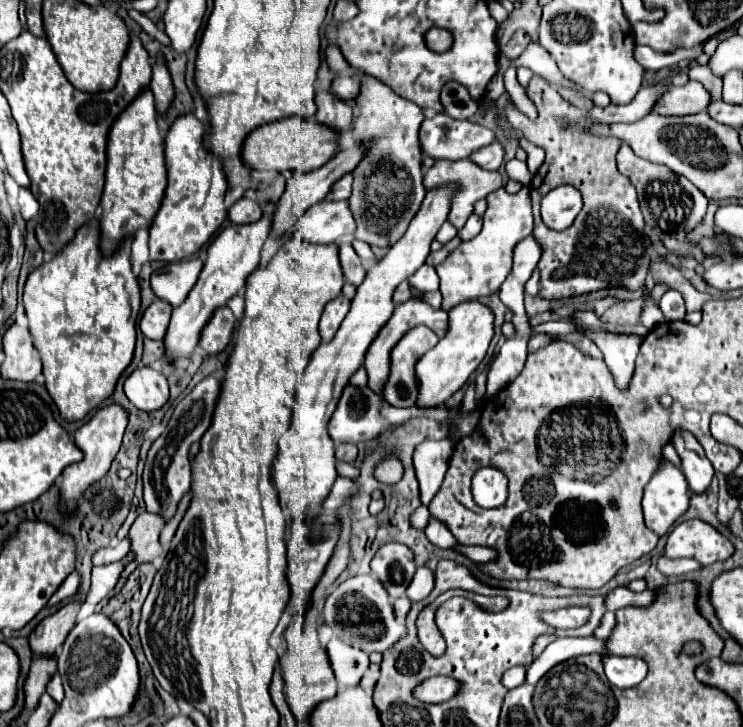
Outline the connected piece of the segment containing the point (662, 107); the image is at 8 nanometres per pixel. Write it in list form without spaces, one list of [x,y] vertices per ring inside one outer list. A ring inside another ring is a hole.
[[[688,81],[684,87],[672,87],[668,93],[664,93],[654,111],[660,115],[692,115],[708,109],[708,103],[712,97],[698,81]]]

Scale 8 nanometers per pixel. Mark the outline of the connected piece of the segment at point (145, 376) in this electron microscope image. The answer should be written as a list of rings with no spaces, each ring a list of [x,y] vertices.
[[[140,367],[126,379],[124,393],[140,411],[158,411],[168,401],[168,381],[164,373]]]

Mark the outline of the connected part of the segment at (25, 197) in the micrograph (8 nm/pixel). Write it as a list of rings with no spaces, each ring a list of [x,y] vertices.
[[[20,189],[18,201],[20,201],[20,211],[22,211],[24,221],[30,221],[30,219],[38,213],[38,201],[36,201],[34,195],[32,195],[30,191],[26,191],[26,189]]]

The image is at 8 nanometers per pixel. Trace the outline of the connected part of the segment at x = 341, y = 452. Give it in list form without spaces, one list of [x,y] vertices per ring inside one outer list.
[[[338,445],[336,447],[336,459],[354,463],[356,457],[358,457],[358,447],[356,445]]]

